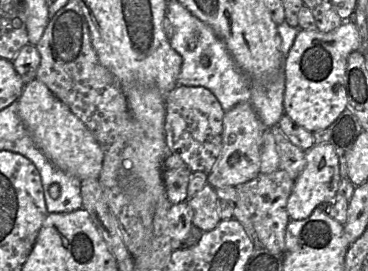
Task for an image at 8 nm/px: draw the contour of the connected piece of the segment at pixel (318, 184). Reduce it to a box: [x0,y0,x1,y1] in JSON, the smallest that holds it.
[287,143,341,220]

